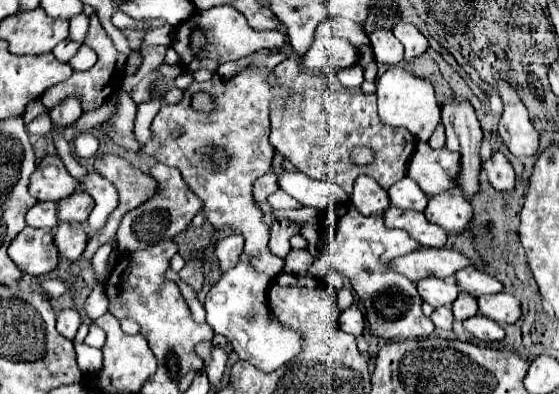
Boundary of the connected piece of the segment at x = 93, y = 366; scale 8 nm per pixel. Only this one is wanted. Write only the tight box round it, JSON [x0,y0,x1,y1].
[74,343,103,374]

